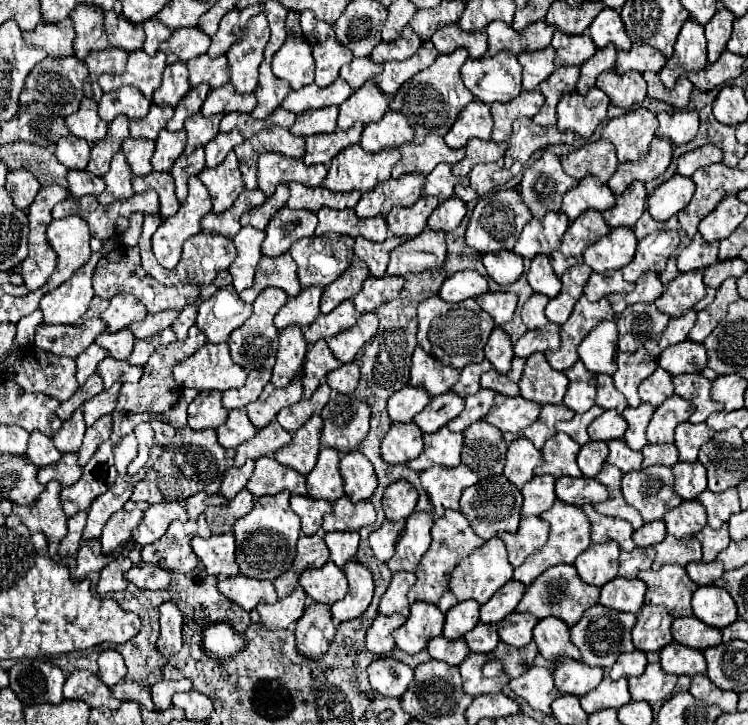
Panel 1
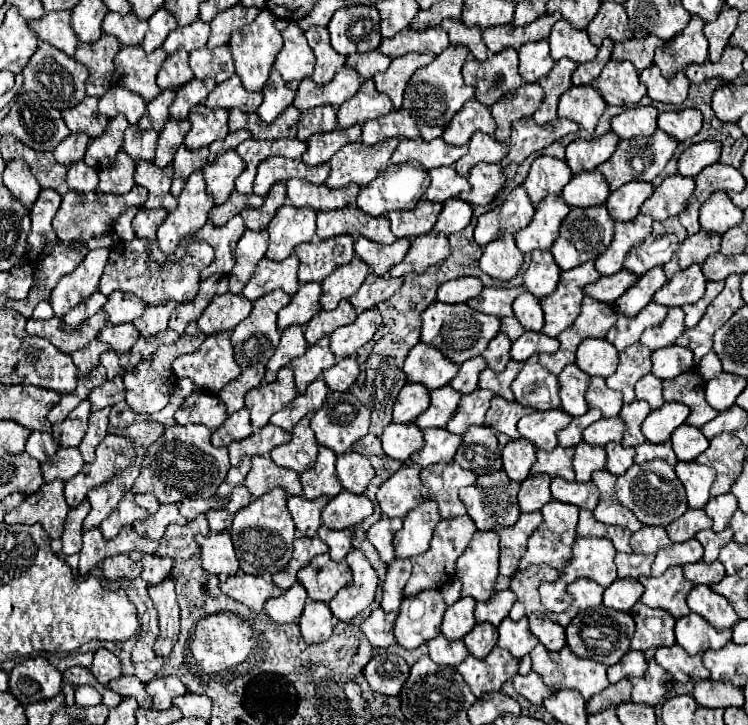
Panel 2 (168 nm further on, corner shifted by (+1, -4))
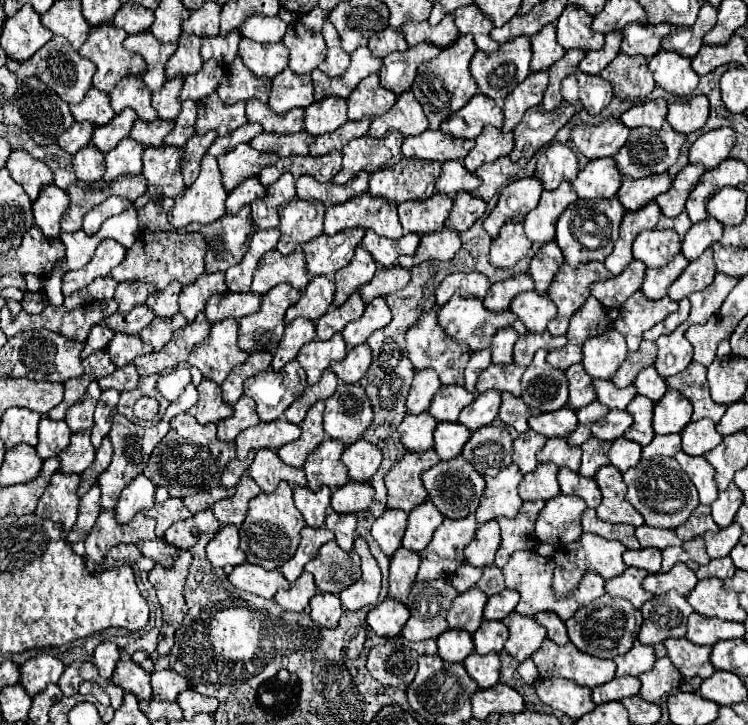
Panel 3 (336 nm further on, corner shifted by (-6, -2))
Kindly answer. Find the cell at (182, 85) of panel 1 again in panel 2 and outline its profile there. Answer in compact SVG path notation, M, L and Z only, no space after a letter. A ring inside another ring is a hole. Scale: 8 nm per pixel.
M184 49L176 51L172 57L166 57L162 63L162 69L158 71L158 87L164 89L180 89L194 77L190 65L188 65L188 53Z

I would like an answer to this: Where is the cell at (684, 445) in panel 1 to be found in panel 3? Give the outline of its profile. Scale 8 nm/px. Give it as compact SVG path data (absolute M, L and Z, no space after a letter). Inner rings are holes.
M711 419L687 423L687 427L681 431L681 437L683 437L683 451L687 455L705 455L723 441L723 435L715 431L715 423Z

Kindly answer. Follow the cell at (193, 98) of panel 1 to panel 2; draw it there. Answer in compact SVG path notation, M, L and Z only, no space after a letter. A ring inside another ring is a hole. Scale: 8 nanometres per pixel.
M192 79L192 81L188 81L188 85L184 85L176 91L176 99L170 105L170 117L188 119L190 109L196 105L202 105L215 86L216 81L214 79L202 79L202 81Z

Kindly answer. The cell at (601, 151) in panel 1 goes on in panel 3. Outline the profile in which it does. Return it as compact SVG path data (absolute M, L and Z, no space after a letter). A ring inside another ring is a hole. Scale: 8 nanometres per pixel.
M605 119L599 125L579 123L571 129L571 141L587 159L613 157L629 137L621 119Z

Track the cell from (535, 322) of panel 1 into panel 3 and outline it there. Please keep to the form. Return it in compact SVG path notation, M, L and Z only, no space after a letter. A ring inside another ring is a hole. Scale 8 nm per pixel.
M535 291L519 293L509 309L523 321L529 331L543 331L547 323L557 315L557 307L551 303L547 295L539 295Z

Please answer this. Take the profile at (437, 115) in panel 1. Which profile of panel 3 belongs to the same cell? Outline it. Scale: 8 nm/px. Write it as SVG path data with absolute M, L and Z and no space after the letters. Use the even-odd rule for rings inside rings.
M461 35L453 45L445 47L435 59L419 65L411 91L415 93L417 101L423 105L423 111L429 119L429 129L439 129L441 121L451 117L473 95L477 95L477 83L469 73L469 61L475 51L477 51L477 47L475 47L475 41L471 39L471 35Z

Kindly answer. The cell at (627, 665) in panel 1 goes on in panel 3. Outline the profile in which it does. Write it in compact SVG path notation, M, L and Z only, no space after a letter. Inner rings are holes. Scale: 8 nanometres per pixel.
M639 641L633 643L633 647L625 653L625 655L619 655L615 657L615 665L617 665L617 675L641 675L645 671L649 671L655 663L655 653L653 653L653 647L651 645L641 645Z

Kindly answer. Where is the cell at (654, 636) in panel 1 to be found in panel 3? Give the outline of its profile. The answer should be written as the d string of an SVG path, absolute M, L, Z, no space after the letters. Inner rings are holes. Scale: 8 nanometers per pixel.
M675 591L651 597L643 607L643 625L637 635L639 643L655 645L669 637L685 637L687 617L693 613L687 599Z

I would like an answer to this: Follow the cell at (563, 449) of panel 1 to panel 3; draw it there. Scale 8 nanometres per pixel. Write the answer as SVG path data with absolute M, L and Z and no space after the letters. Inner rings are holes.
M547 439L543 449L537 455L539 463L555 463L557 467L569 467L571 471L579 471L581 463L581 447L571 447L565 439Z

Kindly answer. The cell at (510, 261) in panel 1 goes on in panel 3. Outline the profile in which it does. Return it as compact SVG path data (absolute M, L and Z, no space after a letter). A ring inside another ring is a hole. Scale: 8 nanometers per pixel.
M507 221L501 227L499 237L493 239L491 243L489 261L495 267L511 267L517 261L521 261L529 253L529 249L531 249L531 241L525 237L523 225Z

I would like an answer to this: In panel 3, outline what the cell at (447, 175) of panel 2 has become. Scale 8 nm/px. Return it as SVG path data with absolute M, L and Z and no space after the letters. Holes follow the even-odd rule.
M459 161L443 163L443 173L441 173L441 177L435 185L435 189L439 193L449 195L449 197L453 197L459 191L469 191L471 193L477 187L479 187L479 179L471 171L467 171L463 167L463 163L459 163Z

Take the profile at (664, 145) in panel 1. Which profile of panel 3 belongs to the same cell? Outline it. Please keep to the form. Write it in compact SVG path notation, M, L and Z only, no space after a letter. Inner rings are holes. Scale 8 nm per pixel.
M663 123L661 129L635 127L635 129L631 129L631 135L629 135L627 143L615 155L615 161L617 161L617 167L619 167L621 175L629 175L629 177L635 177L635 179L665 173L677 161L683 143L685 143L685 135L673 131L667 123Z

